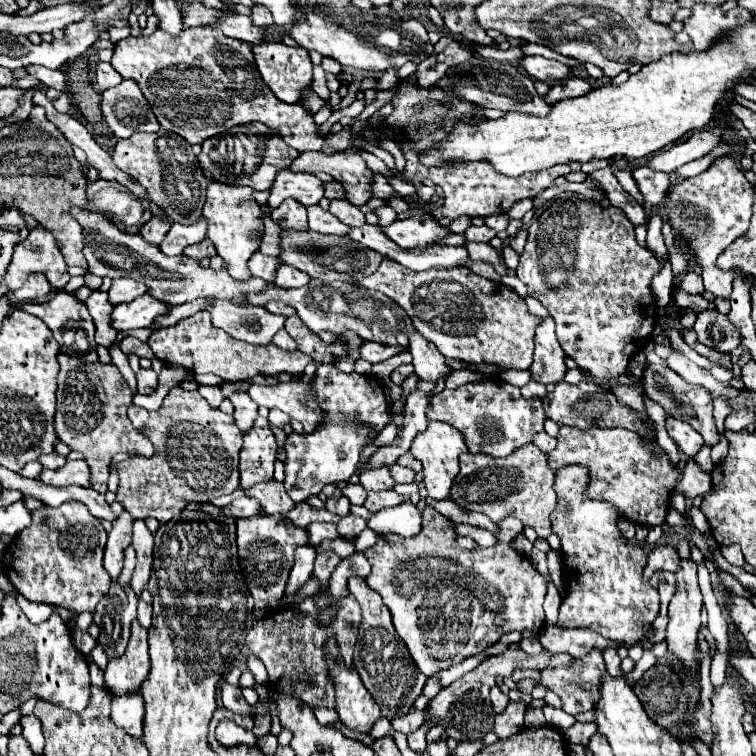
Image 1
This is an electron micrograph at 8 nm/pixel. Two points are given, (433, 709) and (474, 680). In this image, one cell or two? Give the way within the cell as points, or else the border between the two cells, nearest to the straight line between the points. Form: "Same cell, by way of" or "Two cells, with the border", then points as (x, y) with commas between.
Same cell, by way of (454, 698)

